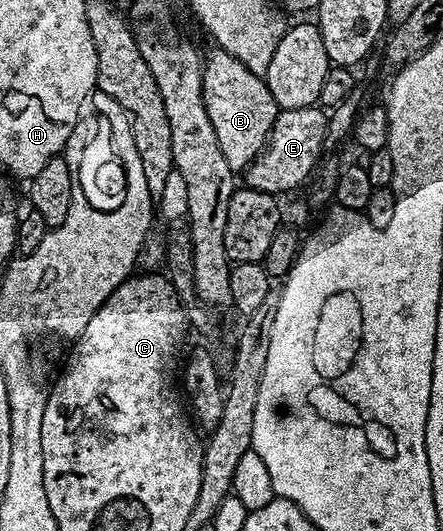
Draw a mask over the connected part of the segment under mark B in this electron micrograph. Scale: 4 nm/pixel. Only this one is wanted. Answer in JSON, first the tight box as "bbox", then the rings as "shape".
{"bbox":[203,51,280,170],"shape":[[[215,51],[212,57],[206,58],[203,66],[203,98],[205,109],[209,111],[209,123],[213,123],[213,131],[217,131],[217,143],[221,143],[225,163],[229,163],[233,170],[246,170],[267,144],[267,137],[280,110],[266,80],[260,74],[249,71],[249,67],[233,55]]]}

